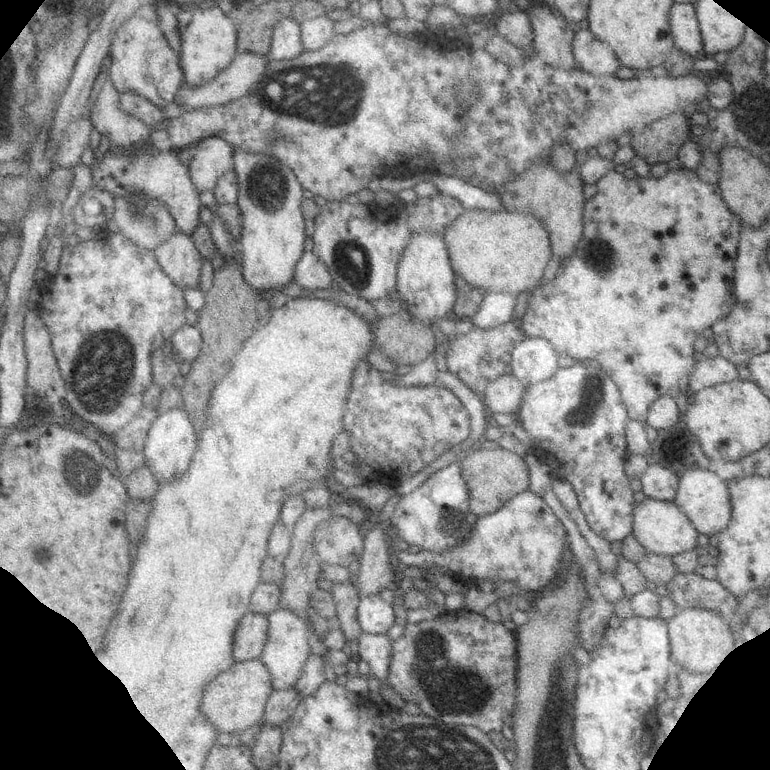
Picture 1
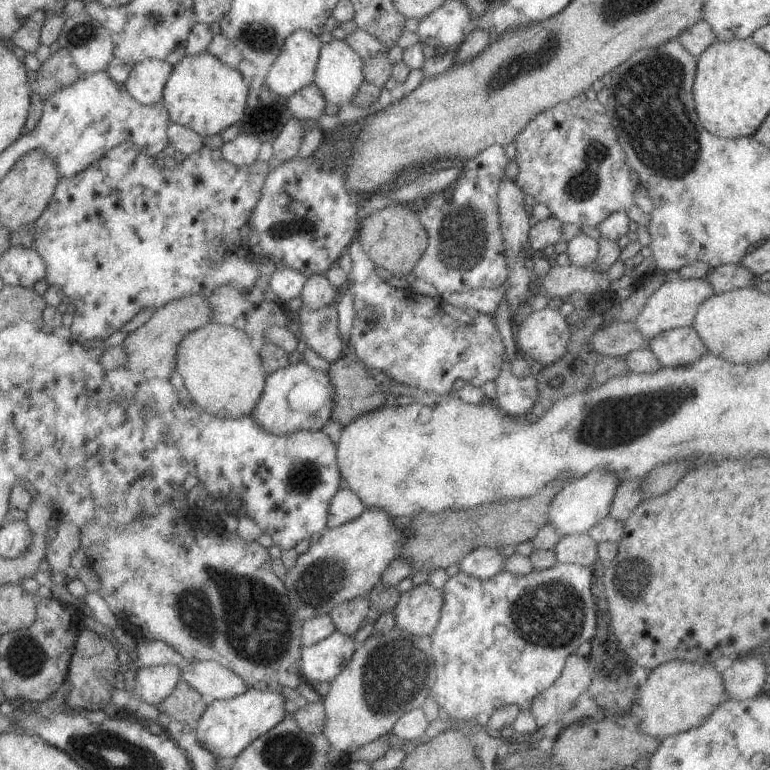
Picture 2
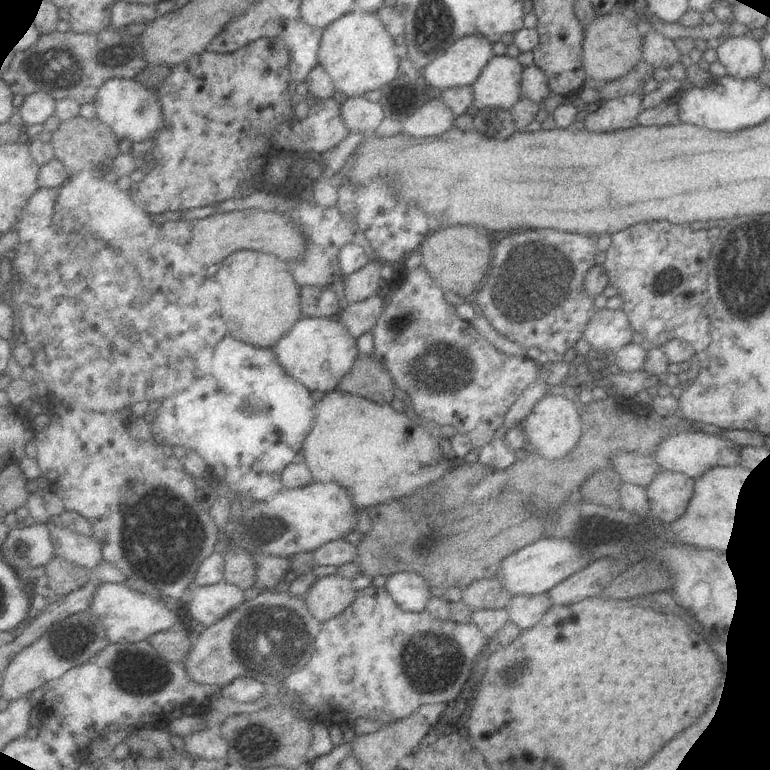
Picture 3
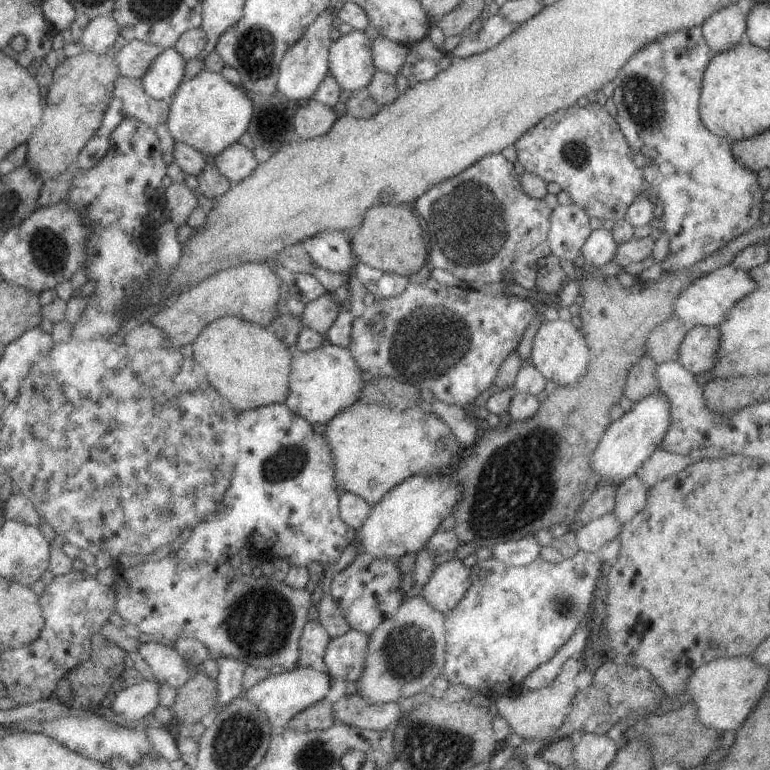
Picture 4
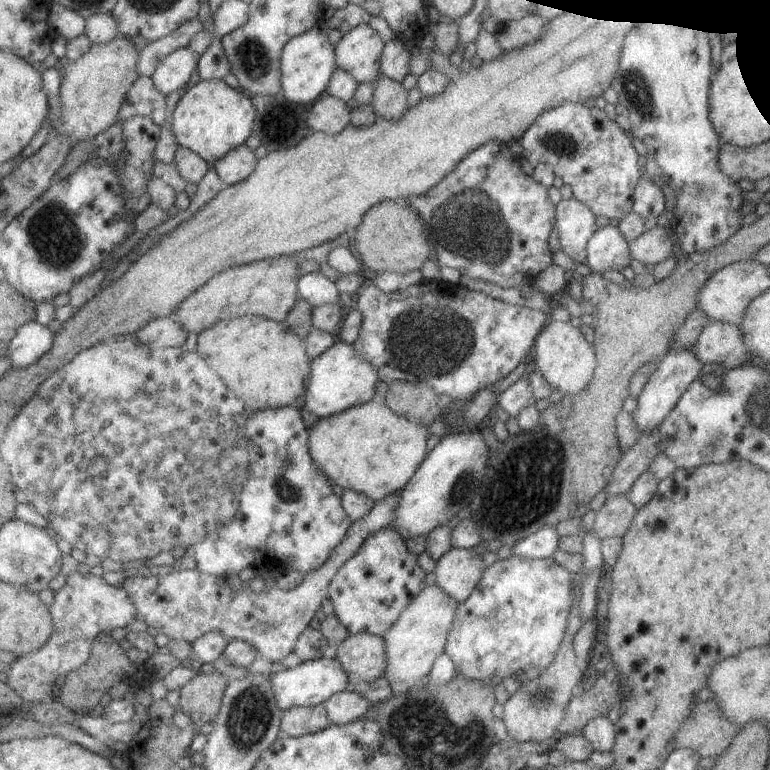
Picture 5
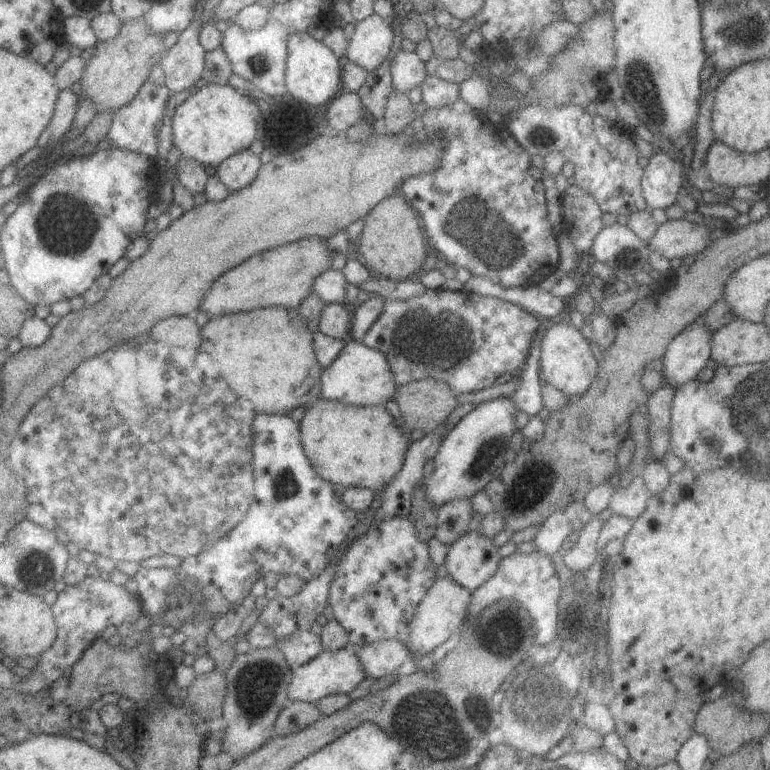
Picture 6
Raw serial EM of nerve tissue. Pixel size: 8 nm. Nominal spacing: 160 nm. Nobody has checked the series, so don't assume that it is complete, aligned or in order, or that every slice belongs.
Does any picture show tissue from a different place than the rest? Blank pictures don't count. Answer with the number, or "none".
none

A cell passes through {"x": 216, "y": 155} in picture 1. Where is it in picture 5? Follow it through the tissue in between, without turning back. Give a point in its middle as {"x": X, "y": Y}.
{"x": 362, "y": 655}

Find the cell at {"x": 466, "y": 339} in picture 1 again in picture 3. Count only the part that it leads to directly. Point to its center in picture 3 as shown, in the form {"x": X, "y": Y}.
{"x": 359, "y": 317}

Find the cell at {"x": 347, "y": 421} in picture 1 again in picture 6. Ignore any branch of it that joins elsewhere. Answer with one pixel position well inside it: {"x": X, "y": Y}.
{"x": 467, "y": 340}

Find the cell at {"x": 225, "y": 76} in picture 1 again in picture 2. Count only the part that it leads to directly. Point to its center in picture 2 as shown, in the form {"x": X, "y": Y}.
{"x": 218, "y": 683}

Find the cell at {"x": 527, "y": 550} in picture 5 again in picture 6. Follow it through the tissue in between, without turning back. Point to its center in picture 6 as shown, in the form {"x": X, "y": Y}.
{"x": 549, "y": 539}

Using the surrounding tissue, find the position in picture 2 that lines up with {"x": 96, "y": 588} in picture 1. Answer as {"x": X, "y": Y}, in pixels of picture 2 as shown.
{"x": 720, "y": 496}

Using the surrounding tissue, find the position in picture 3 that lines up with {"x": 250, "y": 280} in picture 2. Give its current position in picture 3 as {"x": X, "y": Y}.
{"x": 314, "y": 229}

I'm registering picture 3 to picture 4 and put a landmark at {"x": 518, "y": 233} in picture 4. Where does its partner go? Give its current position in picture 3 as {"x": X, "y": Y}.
{"x": 573, "y": 312}

